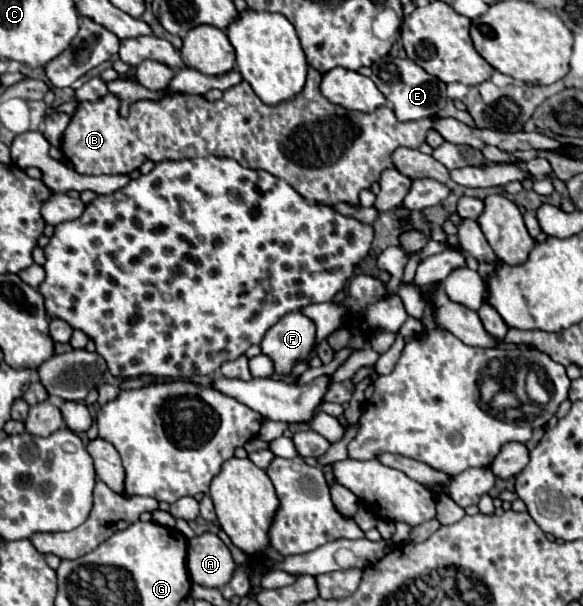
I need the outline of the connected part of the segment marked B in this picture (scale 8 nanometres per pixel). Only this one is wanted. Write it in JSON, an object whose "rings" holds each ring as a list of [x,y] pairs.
{"rings":[[[309,67],[303,91],[277,105],[265,105],[245,81],[227,89],[219,101],[207,101],[203,95],[167,93],[157,101],[139,99],[131,103],[129,117],[119,115],[119,97],[107,93],[97,101],[77,105],[65,129],[61,151],[81,175],[129,175],[145,159],[159,163],[207,155],[233,157],[243,167],[263,169],[283,181],[287,179],[309,201],[359,207],[359,191],[369,189],[385,169],[393,167],[391,153],[401,145],[417,149],[429,129],[435,129],[449,143],[465,143],[479,151],[485,145],[495,145],[511,155],[529,149],[557,151],[561,147],[559,141],[541,133],[503,133],[469,127],[457,119],[425,117],[401,123],[387,105],[373,113],[351,111],[327,101],[319,91],[319,81],[321,73]]]}

